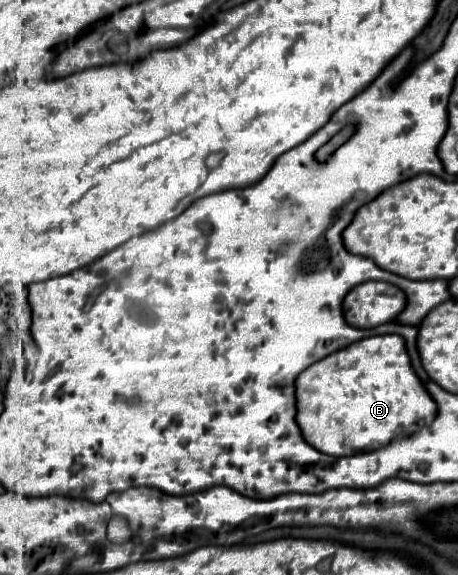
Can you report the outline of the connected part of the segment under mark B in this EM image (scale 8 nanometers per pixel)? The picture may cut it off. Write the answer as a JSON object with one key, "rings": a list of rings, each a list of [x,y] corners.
{"rings":[[[377,335],[355,341],[353,345],[317,361],[297,377],[297,423],[305,441],[317,451],[333,457],[375,451],[391,439],[411,435],[421,425],[429,425],[437,417],[437,405],[421,379],[415,375],[405,341],[399,335]]]}

